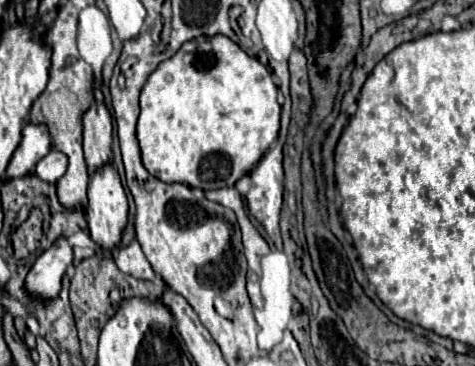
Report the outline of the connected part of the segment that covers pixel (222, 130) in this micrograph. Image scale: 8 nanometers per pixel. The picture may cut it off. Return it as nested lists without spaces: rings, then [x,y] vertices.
[[[213,35],[213,37],[195,37],[189,39],[181,45],[181,49],[171,57],[171,61],[159,63],[159,67],[149,75],[143,91],[141,91],[141,113],[137,121],[137,141],[141,149],[141,159],[143,167],[161,179],[163,183],[185,183],[191,187],[201,187],[203,191],[209,189],[219,189],[219,187],[231,187],[237,179],[241,179],[245,173],[253,169],[253,165],[263,157],[263,153],[269,149],[273,139],[279,133],[279,115],[281,115],[281,105],[277,103],[277,85],[273,83],[273,73],[269,67],[261,65],[255,57],[249,57],[235,41],[231,41],[225,35]]]

